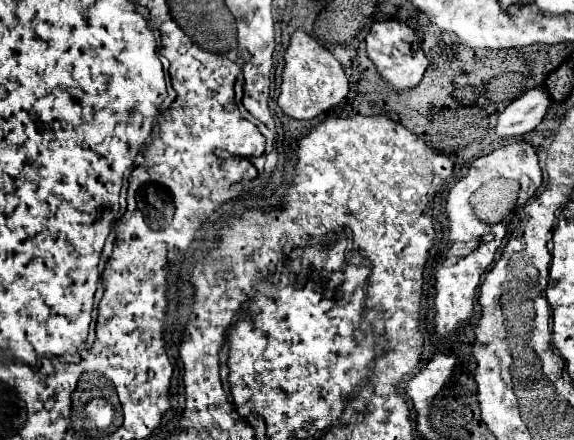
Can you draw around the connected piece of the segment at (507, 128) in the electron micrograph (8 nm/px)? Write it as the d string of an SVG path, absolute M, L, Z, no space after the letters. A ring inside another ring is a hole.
M543 86L527 90L501 112L497 122L497 134L501 138L517 138L531 132L545 118L549 104L551 96Z

